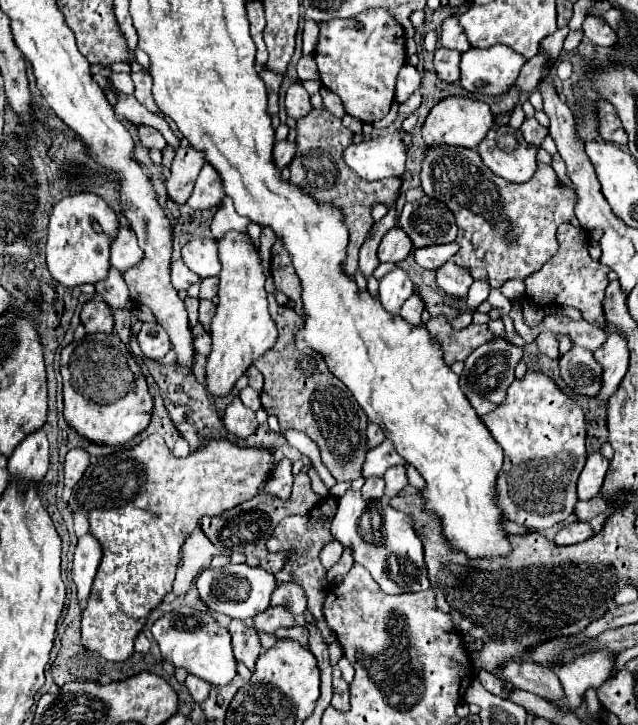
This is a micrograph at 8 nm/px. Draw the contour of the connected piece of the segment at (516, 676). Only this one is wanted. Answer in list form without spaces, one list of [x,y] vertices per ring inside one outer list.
[[[508,663],[502,667],[502,675],[512,681],[518,689],[536,693],[540,697],[548,699],[560,699],[562,697],[562,685],[558,681],[558,675],[554,669],[546,669],[538,663]]]

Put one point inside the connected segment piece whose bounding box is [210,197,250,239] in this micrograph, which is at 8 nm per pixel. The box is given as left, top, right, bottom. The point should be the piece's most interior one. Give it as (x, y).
(226, 219)

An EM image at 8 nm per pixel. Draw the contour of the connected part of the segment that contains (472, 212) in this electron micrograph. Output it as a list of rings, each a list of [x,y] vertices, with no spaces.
[[[432,147],[426,153],[422,163],[422,189],[426,195],[440,199],[452,209],[458,225],[456,243],[460,245],[458,253],[452,257],[462,267],[482,267],[488,273],[492,287],[502,287],[508,279],[526,279],[530,273],[538,271],[556,251],[556,229],[560,223],[566,223],[574,217],[574,193],[566,183],[560,183],[554,169],[546,163],[538,163],[538,171],[526,183],[510,183],[494,175],[472,149],[462,147]]]

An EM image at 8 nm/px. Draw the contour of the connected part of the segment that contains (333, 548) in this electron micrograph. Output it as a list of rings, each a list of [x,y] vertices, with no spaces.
[[[332,541],[332,543],[328,543],[328,545],[322,549],[320,559],[322,559],[324,569],[330,569],[330,567],[340,559],[342,549],[344,549],[344,547],[342,547],[342,543],[338,543],[338,541]]]

